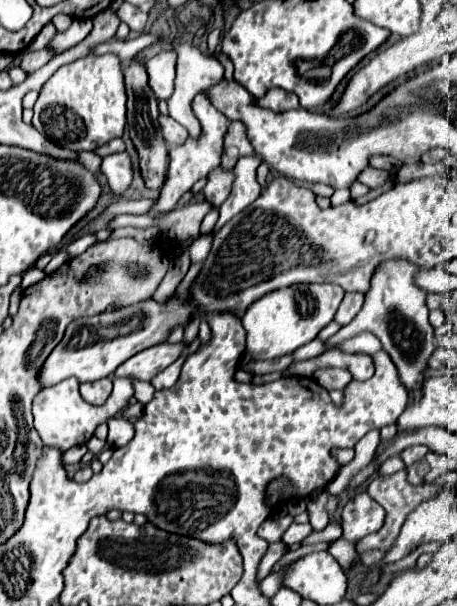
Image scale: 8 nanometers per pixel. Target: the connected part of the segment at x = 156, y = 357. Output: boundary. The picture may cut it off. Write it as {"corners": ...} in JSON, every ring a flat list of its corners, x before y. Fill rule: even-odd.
{"corners":[[164,341,162,345,144,349,142,353,136,353,128,361,124,361,114,371,114,377,136,377,142,381,152,381,160,371,172,365,186,351,186,347,188,347,186,341,180,341,180,343]]}

